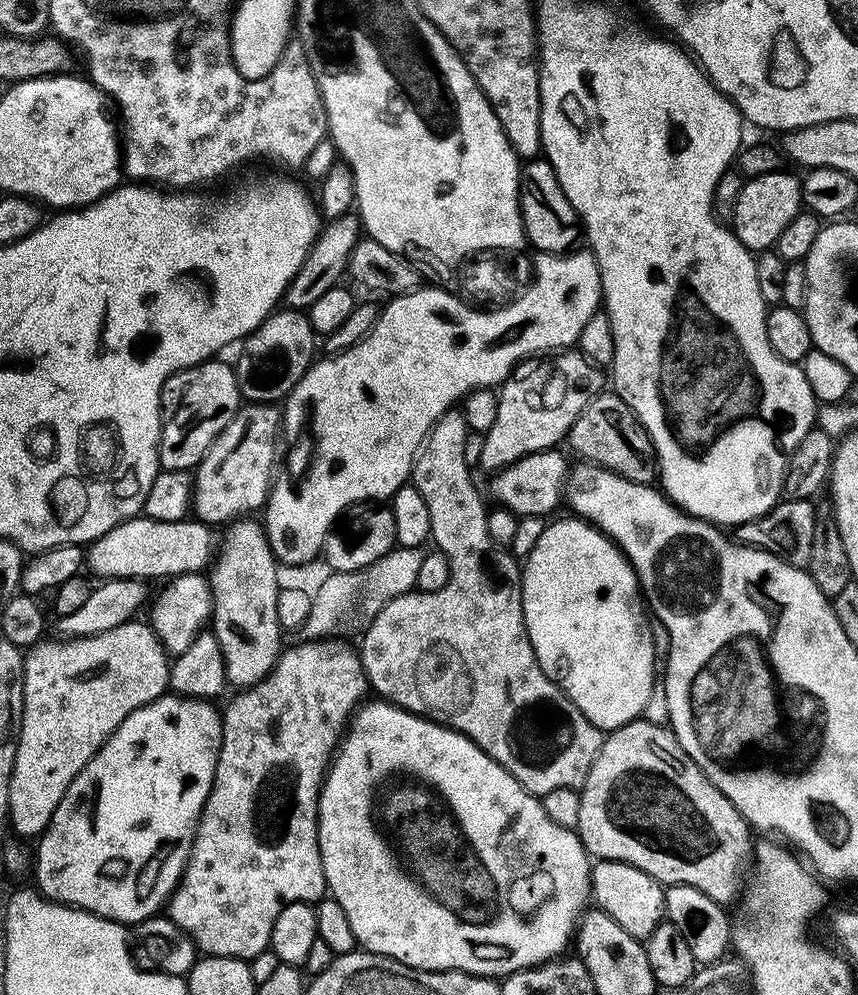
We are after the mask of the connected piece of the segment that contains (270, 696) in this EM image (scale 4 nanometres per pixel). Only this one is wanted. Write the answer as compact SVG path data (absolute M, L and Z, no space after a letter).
M297 642L293 648L285 647L281 651L280 657L276 660L275 666L270 670L270 674L266 674L266 678L262 678L253 684L250 688L237 691L236 697L228 704L228 709L223 709L222 719L224 721L224 737L222 738L222 746L220 747L220 757L218 758L218 766L214 774L214 782L210 794L204 803L204 812L200 816L200 822L196 825L196 838L192 841L192 850L188 854L188 862L184 865L184 875L180 878L180 883L177 884L176 889L172 891L170 899L166 904L166 916L178 925L191 938L197 949L206 956L229 956L230 958L238 958L239 960L246 960L251 962L256 955L262 954L264 949L267 949L272 943L272 931L274 930L274 922L278 918L278 914L282 914L282 910L287 904L294 902L302 902L303 904L312 904L313 902L320 902L325 899L328 892L328 882L326 874L322 870L322 854L318 846L318 814L320 813L320 789L324 787L324 777L332 763L333 755L358 707L358 705L365 699L364 695L369 695L370 685L364 667L360 661L360 653L355 647L347 648L344 644L324 644L328 642Z

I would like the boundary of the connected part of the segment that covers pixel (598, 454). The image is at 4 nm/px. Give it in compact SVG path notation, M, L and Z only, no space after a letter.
M605 390L588 403L568 432L566 444L580 455L581 461L599 464L601 468L635 484L652 484L657 479L656 451L652 449L648 431L632 407L615 391Z

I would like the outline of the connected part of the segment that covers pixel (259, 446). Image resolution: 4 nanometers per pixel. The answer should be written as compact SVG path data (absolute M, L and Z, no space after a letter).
M272 404L241 407L235 418L226 426L226 430L222 430L222 434L214 438L210 450L194 469L192 508L195 519L209 526L224 526L233 520L256 514L252 512L259 513L267 505L268 493L274 483L272 463L276 460L276 439L281 439L281 436L282 412L279 407Z

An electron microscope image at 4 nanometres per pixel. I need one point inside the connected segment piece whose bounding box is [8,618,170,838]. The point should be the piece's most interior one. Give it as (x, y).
(77, 691)

